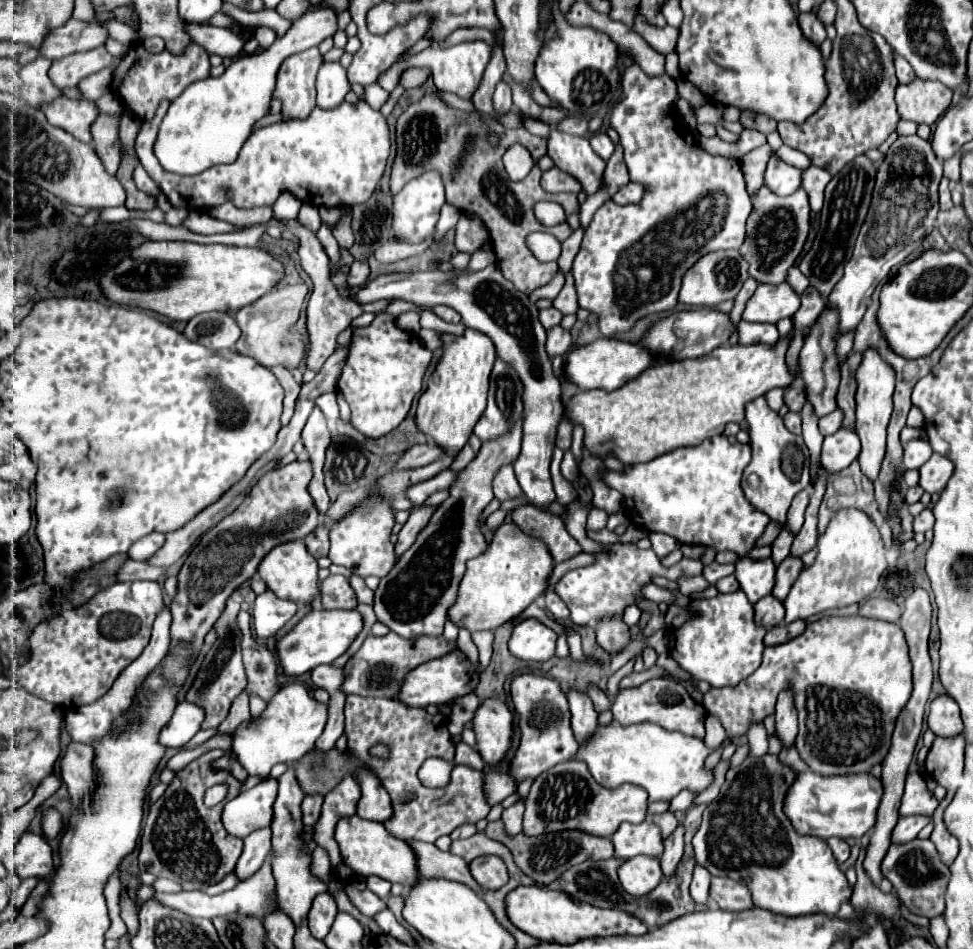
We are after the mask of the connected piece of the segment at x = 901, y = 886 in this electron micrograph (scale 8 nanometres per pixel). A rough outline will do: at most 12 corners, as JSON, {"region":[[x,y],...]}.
{"region":[[933,842],[889,848],[883,872],[913,914],[943,914],[949,866]]}

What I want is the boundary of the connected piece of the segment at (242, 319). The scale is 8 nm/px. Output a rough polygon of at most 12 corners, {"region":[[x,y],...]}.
{"region":[[307,286],[273,290],[237,312],[237,352],[299,368],[295,330]]}

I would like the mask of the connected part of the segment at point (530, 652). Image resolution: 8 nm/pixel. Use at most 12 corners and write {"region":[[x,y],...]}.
{"region":[[535,618],[513,628],[509,652],[543,662],[553,656],[557,634]]}

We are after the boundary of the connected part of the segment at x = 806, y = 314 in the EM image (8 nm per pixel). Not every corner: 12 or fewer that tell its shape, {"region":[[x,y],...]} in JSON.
{"region":[[815,288],[801,294],[801,308],[793,314],[795,332],[801,334],[823,310]]}

